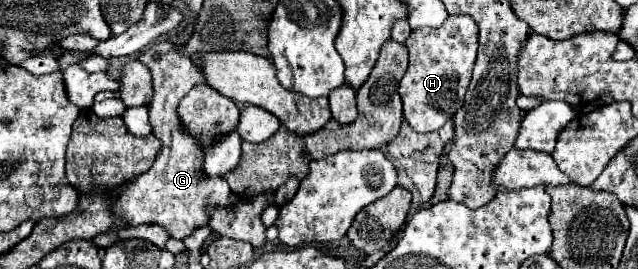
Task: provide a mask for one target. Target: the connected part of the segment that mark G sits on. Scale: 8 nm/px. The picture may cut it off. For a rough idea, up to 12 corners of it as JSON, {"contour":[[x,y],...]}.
{"contour":[[170,41],[140,55],[152,71],[154,165],[114,213],[174,239],[234,209],[228,183],[176,113],[202,67]]}

